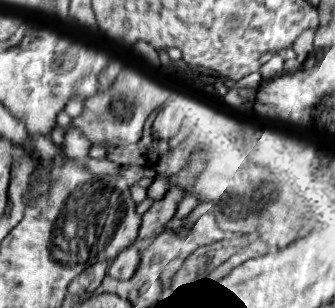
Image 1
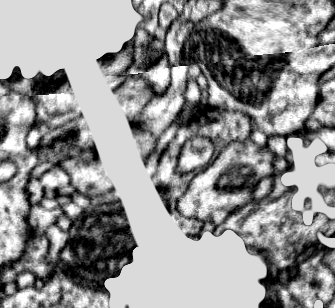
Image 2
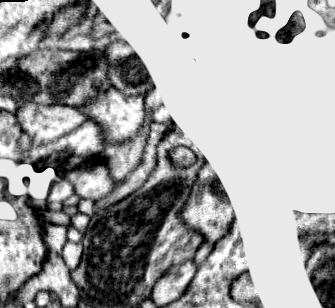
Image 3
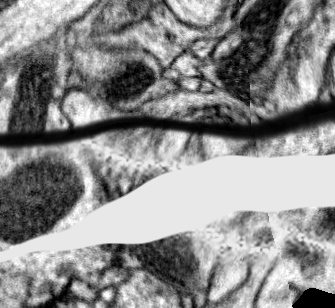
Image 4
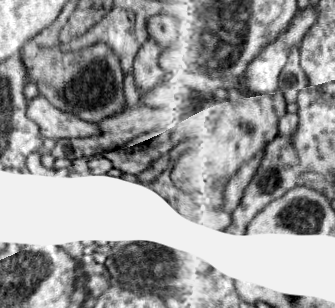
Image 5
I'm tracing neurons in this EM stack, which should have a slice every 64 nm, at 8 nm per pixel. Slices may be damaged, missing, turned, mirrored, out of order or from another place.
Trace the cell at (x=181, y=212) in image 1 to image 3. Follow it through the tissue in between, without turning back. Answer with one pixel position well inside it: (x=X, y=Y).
(x=121, y=115)

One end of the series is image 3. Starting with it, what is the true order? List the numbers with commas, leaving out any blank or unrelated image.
3, 2, 1, 5, 4

